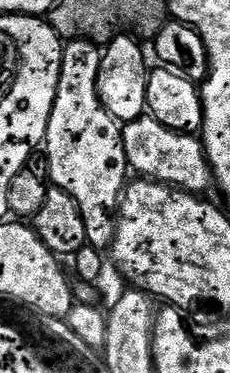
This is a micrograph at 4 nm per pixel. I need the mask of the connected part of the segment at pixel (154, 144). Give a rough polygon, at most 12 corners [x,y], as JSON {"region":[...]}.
{"region":[[150,115],[122,126],[140,178],[196,195],[213,174],[198,136]]}

